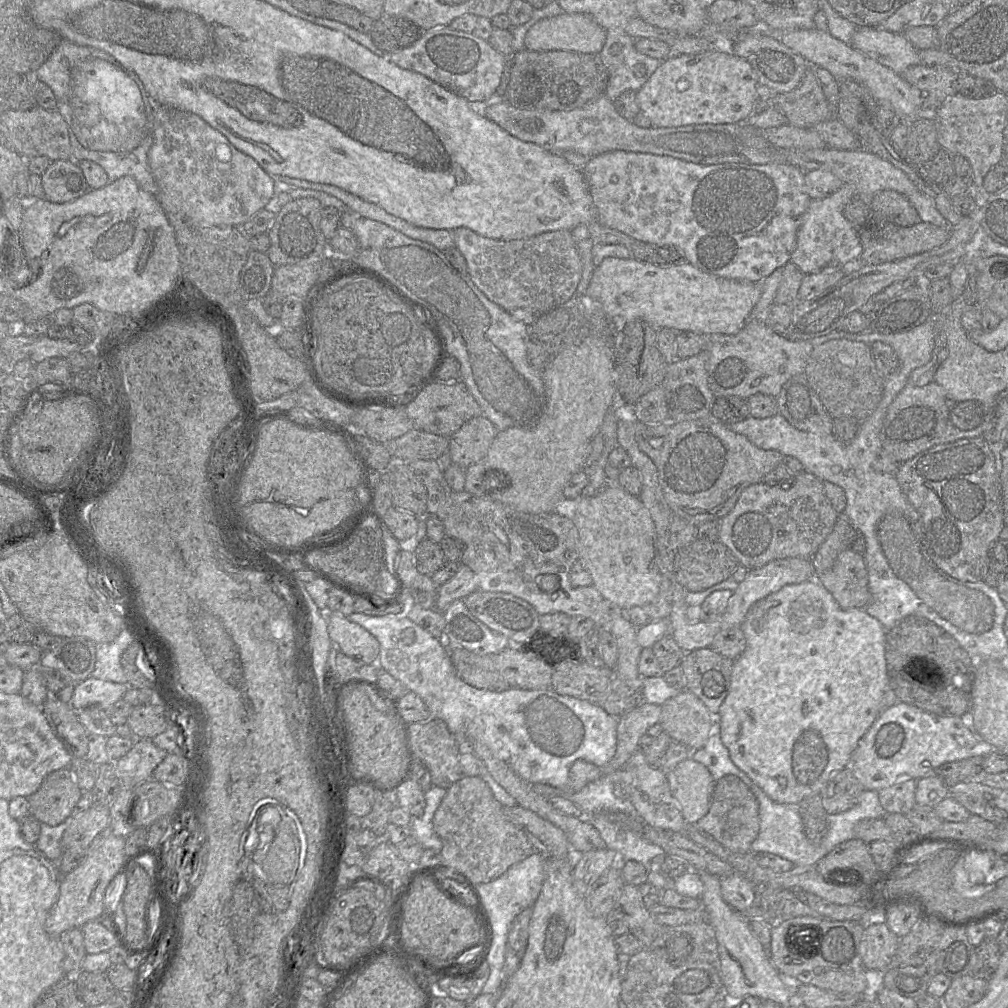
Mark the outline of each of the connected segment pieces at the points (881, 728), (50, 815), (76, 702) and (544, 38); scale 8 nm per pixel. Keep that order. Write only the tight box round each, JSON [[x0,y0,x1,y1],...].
[[850,701,983,791],[27,768,82,826],[69,677,128,712],[524,13,606,54]]

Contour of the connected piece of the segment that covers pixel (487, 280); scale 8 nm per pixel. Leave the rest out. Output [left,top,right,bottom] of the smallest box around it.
[449,227,582,325]

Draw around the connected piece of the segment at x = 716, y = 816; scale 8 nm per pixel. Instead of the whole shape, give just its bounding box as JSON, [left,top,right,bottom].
[695,774,760,853]

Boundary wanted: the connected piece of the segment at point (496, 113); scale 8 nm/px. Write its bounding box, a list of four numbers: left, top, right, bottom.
[485,94,778,165]

